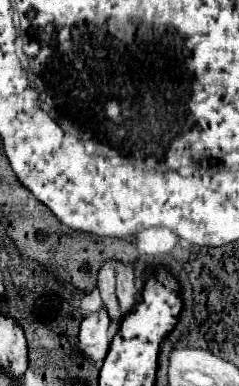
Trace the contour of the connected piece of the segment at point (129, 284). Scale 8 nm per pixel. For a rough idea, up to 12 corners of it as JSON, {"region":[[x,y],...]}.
{"region":[[100,265],[98,289],[112,319],[136,303],[134,265]]}

